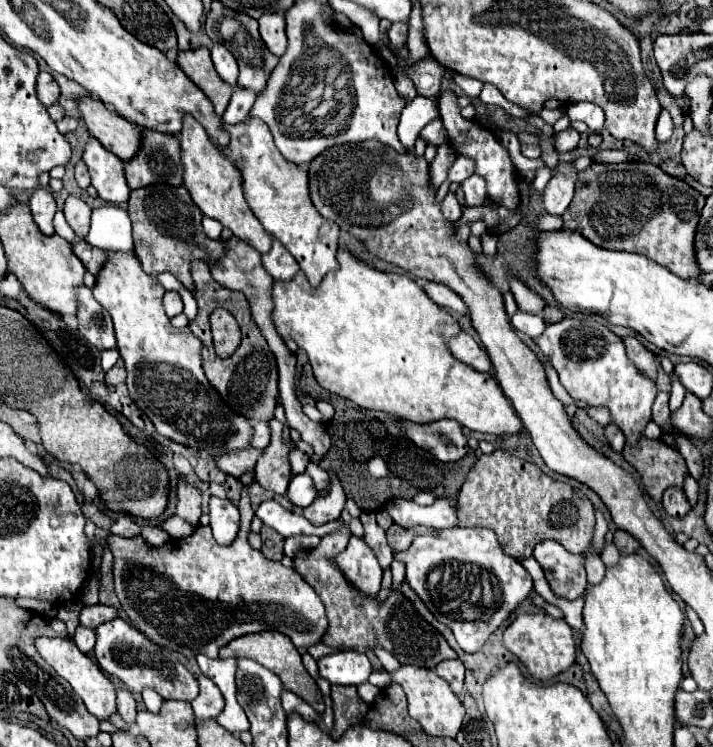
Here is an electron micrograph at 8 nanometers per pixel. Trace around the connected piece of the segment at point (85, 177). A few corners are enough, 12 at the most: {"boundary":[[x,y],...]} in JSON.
{"boundary":[[81,160],[75,166],[75,180],[79,188],[87,188],[91,184],[87,166]]}

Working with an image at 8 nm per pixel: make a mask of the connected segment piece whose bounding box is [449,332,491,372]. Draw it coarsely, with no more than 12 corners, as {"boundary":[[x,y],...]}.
{"boundary":[[467,332],[449,342],[455,358],[477,372],[491,370],[489,354]]}

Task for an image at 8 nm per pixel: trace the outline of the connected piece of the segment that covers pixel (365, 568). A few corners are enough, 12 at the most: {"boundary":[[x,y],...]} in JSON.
{"boundary":[[359,538],[333,558],[345,580],[367,598],[383,570]]}

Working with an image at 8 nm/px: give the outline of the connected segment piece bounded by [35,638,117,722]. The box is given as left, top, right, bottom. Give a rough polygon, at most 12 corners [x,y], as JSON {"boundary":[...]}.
{"boundary":[[37,638],[39,654],[99,720],[115,686],[73,640]]}

